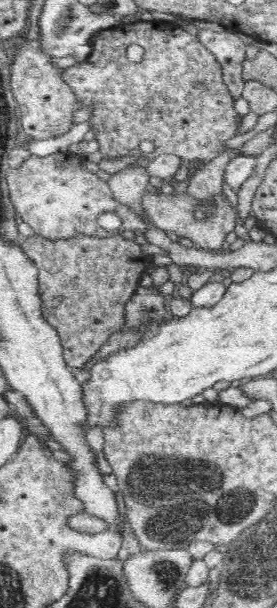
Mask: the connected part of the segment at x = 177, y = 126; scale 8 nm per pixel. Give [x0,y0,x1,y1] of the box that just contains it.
[61,21,239,182]

